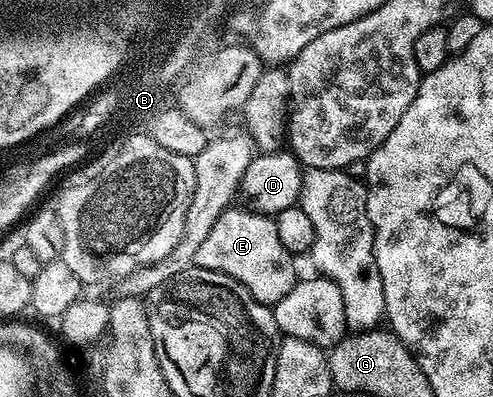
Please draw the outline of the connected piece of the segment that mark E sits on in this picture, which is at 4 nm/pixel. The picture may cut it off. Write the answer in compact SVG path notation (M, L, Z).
M251 208L236 209L226 209L222 216L218 216L218 220L214 220L214 228L210 228L206 240L202 240L202 245L198 248L195 265L203 270L217 270L238 280L252 293L254 300L258 300L264 306L275 307L276 302L282 300L282 296L286 296L286 292L290 292L290 288L297 284L298 273L296 274L296 266L292 263L295 262L294 256L284 247L282 239L278 236L275 217L258 214Z

